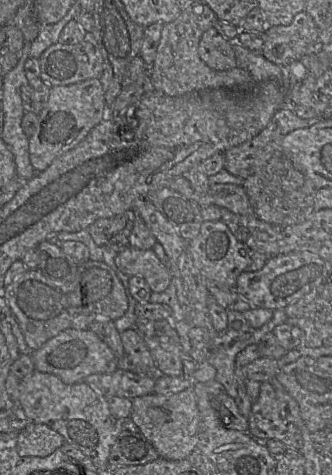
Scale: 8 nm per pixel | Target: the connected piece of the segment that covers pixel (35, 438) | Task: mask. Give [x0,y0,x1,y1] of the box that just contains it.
[16,423,65,457]

